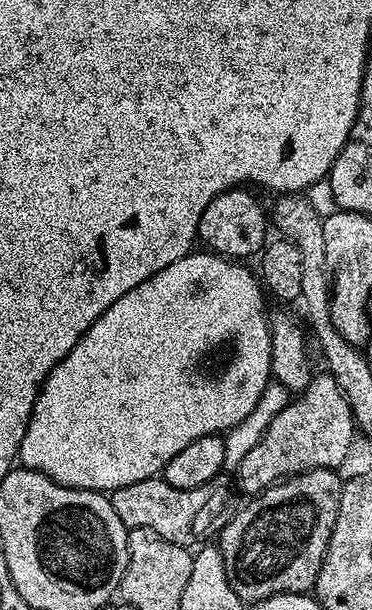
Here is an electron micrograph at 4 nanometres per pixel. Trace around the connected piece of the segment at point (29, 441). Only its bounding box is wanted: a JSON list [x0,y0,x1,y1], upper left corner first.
[19,251,273,491]

